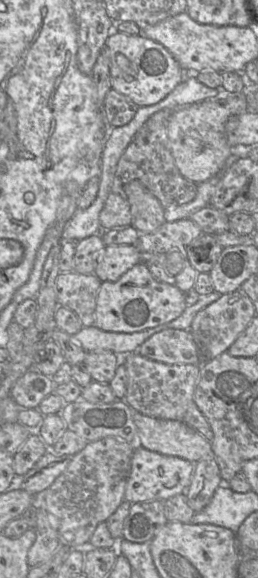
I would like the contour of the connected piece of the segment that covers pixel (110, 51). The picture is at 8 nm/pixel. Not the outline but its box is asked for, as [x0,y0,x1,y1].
[104,30,181,107]

